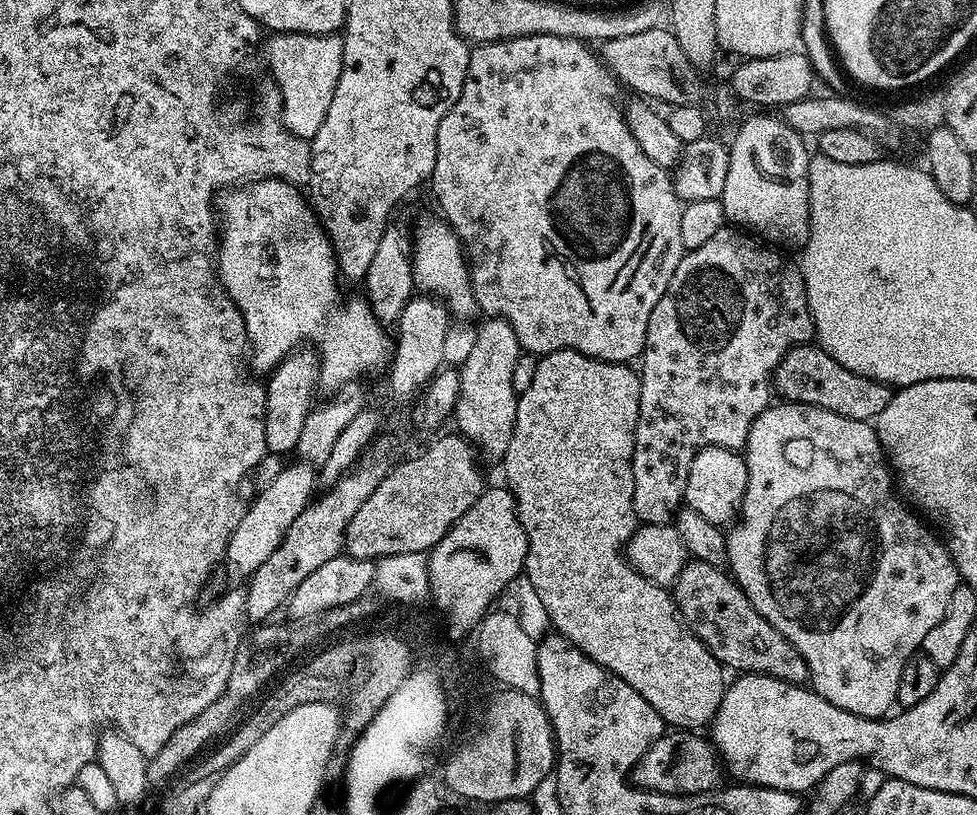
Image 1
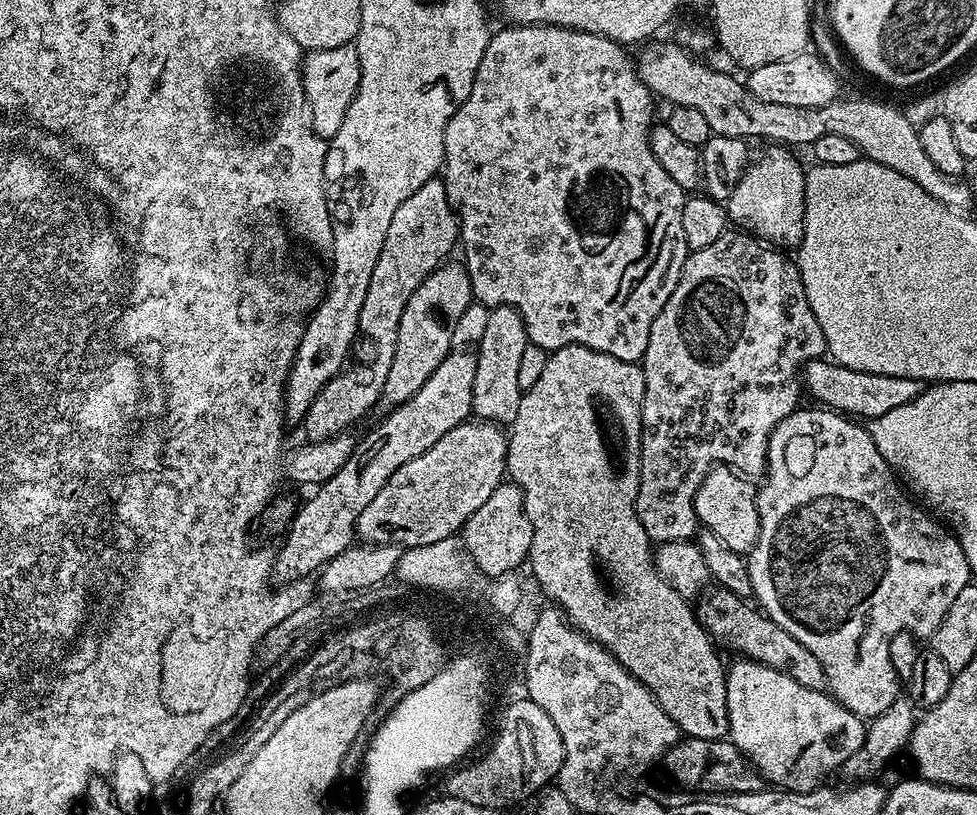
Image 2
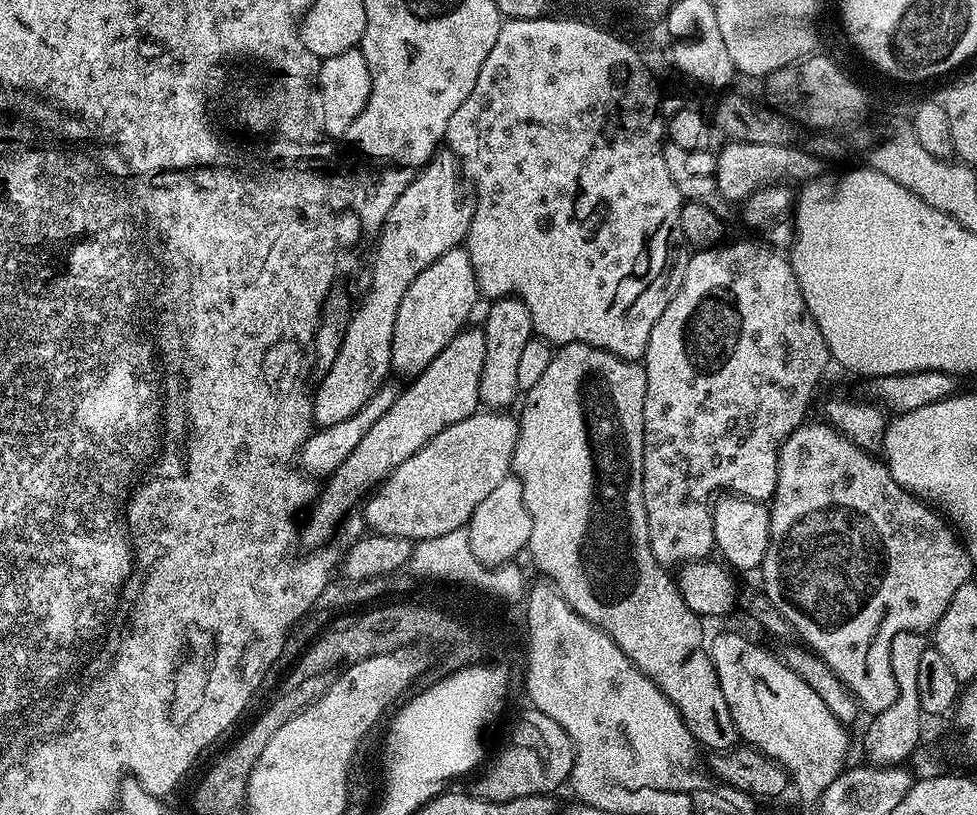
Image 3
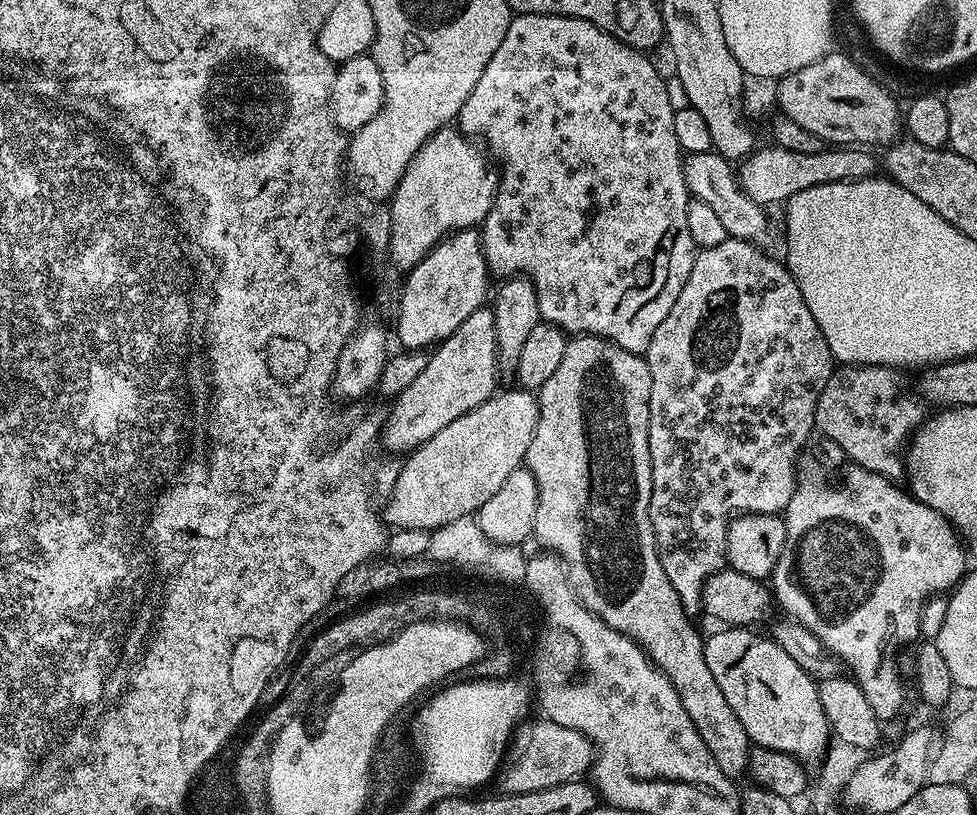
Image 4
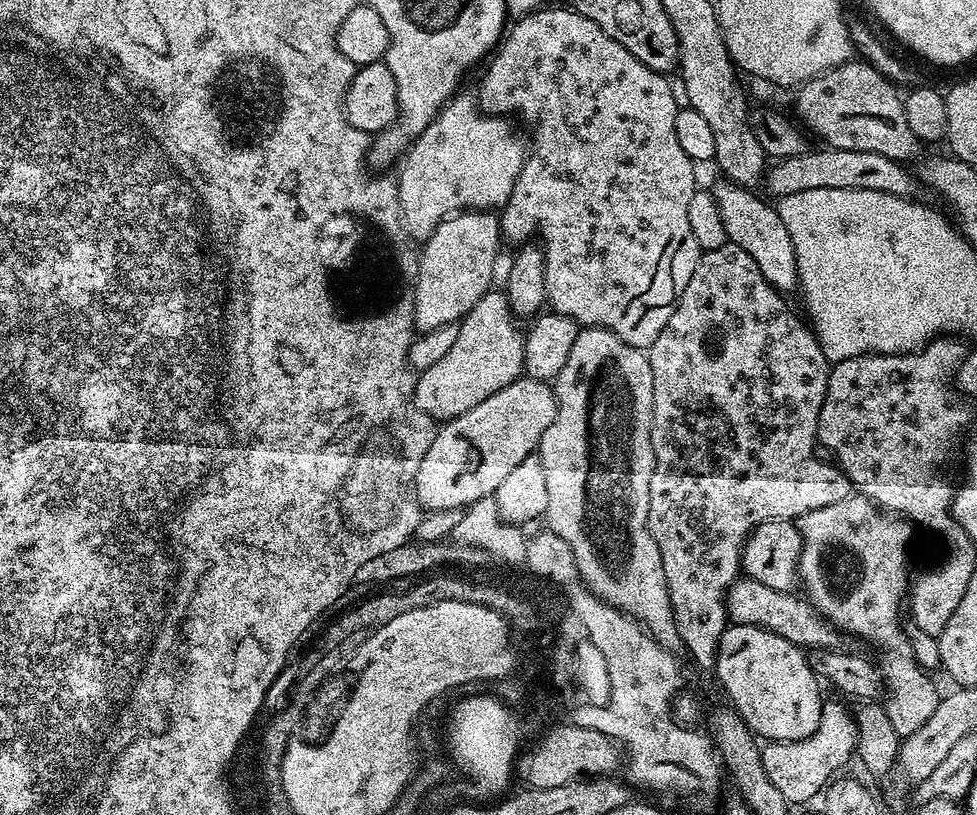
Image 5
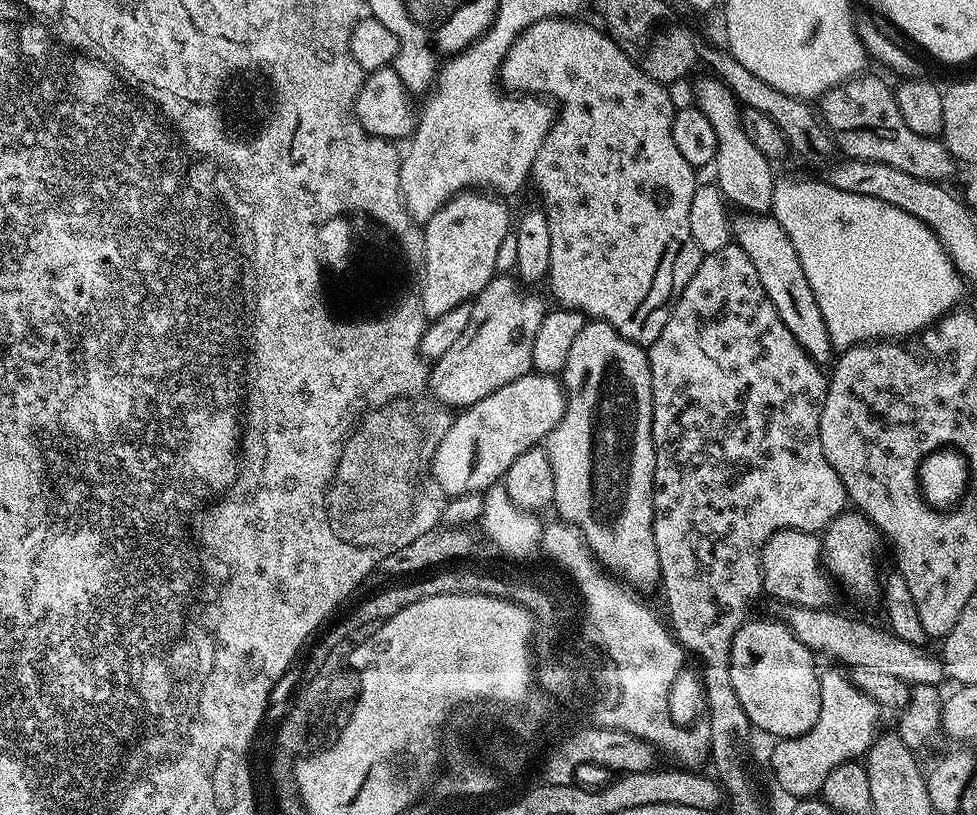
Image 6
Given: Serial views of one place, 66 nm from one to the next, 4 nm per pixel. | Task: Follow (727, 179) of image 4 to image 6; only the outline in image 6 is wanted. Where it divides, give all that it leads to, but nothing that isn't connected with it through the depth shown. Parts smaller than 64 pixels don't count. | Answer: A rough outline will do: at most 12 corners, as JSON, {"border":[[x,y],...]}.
{"border":[[771,214],[732,216],[735,243],[786,328],[821,366],[826,318],[790,234]]}

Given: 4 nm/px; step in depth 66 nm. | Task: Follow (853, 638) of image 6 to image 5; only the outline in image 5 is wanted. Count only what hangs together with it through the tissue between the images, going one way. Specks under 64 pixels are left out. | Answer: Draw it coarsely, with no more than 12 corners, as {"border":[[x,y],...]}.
{"border":[[741,578],[728,619],[778,632],[806,650],[841,633],[803,595]]}

